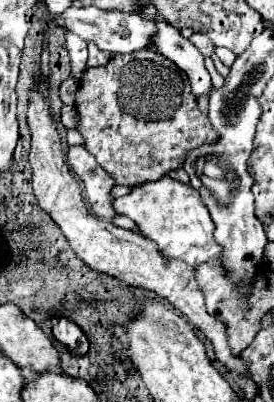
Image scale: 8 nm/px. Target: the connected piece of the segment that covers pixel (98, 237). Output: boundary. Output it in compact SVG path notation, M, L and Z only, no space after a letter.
M35 87L29 93L31 105L27 111L27 123L31 129L31 153L29 153L29 163L31 163L31 171L33 171L33 191L35 197L41 205L41 209L45 209L51 219L61 227L63 235L67 237L71 249L91 267L97 271L103 271L107 275L113 275L129 285L147 289L157 293L163 299L169 299L169 303L181 311L187 321L197 327L213 345L217 359L239 373L249 373L247 365L229 351L227 347L227 339L225 339L225 327L223 323L219 323L217 319L213 319L207 311L205 311L205 301L203 301L203 293L197 287L195 281L195 269L189 267L183 261L171 261L169 265L165 265L163 257L159 255L155 243L147 237L143 237L137 231L129 231L129 229L121 229L115 227L111 221L103 221L97 219L95 215L91 215L91 211L87 209L83 195L81 195L81 187L79 181L75 179L75 175L69 171L69 165L63 159L63 149L61 149L61 139L57 133L57 127L49 115L49 107L45 105L45 97L39 91L39 87Z

